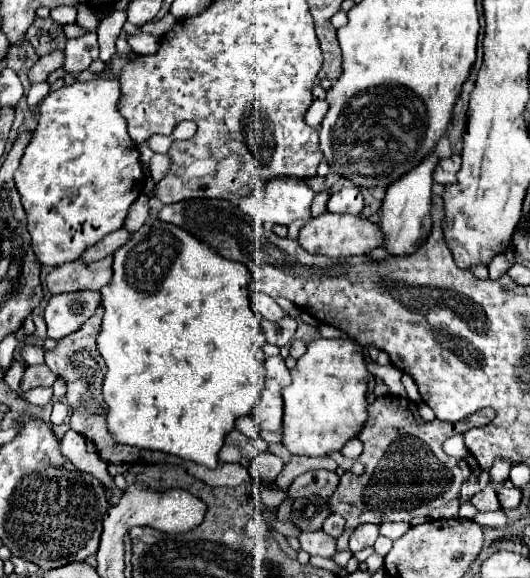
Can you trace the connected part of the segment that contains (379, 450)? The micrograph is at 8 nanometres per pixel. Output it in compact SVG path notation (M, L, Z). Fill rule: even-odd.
M390 393L384 397L376 397L376 401L368 405L368 421L358 435L358 439L364 443L362 455L356 459L346 459L342 453L332 453L338 467L346 471L340 479L336 493L330 497L330 511L340 513L346 519L346 529L336 539L336 551L348 549L348 537L362 523L380 525L380 519L412 521L414 517L458 517L460 487L470 477L470 469L466 461L456 461L454 457L446 455L442 443L456 433L488 425L494 415L496 411L492 407L486 407L456 423L440 419L426 423L418 415L414 401ZM354 463L362 463L362 475L350 471Z

